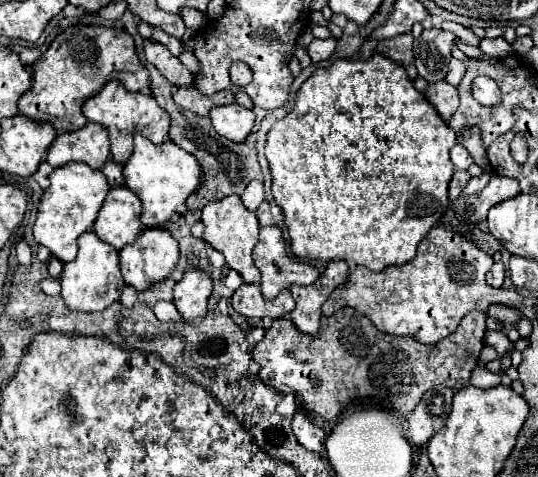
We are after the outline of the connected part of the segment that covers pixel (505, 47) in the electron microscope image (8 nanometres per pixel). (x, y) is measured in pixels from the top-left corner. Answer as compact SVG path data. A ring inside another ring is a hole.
M499 36L499 38L483 38L481 40L481 46L479 46L489 58L505 58L507 54L511 54L513 52L513 48L511 48L511 44L503 38L503 36Z

